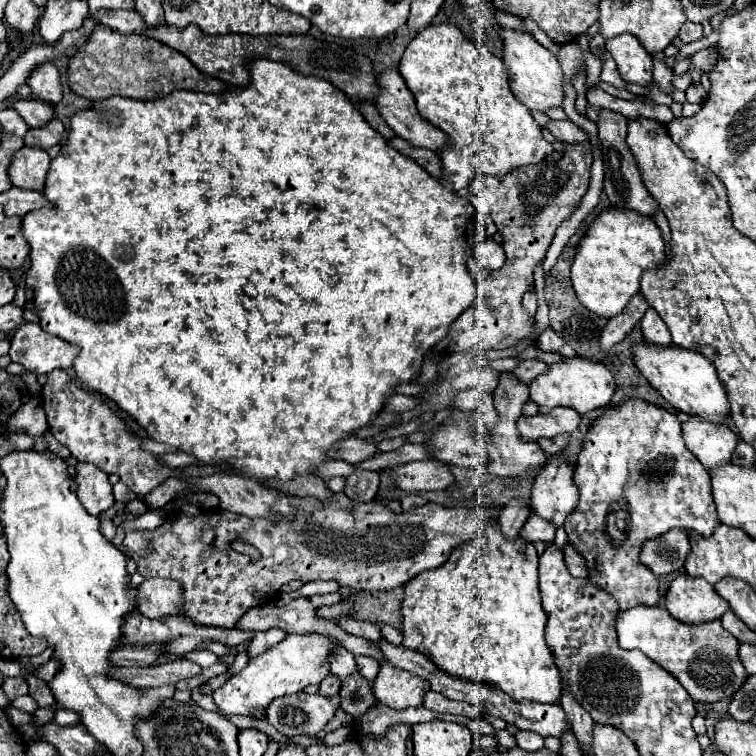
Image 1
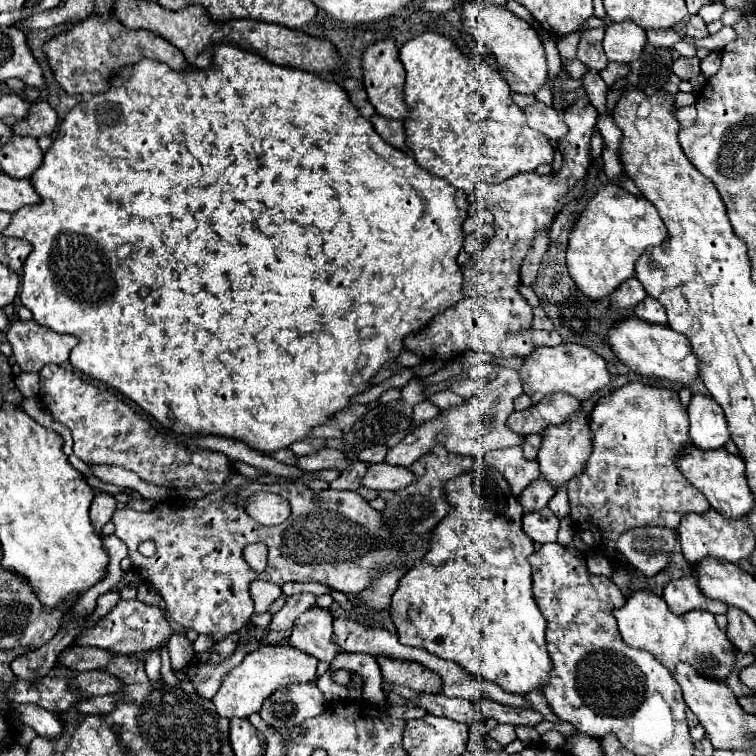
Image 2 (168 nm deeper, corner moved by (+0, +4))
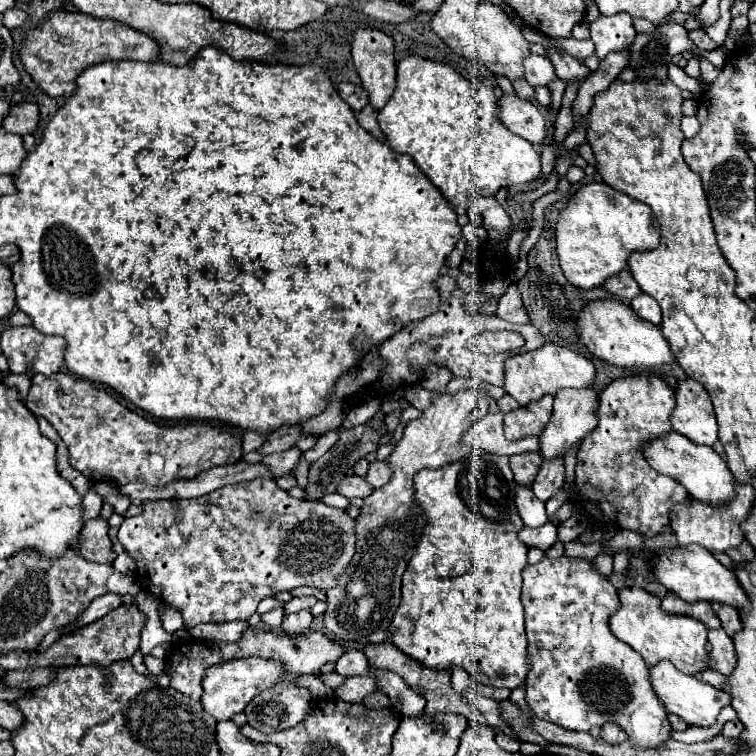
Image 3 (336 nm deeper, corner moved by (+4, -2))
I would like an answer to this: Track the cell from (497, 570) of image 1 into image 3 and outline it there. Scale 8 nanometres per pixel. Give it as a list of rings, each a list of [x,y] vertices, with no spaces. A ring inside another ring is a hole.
[[[472,452],[464,460],[436,470],[420,470],[414,478],[414,498],[424,512],[426,526],[402,576],[402,600],[392,620],[390,640],[426,668],[448,670],[452,666],[464,666],[482,684],[510,690],[520,686],[528,674],[528,642],[520,602],[522,568],[528,564],[528,548],[518,538],[524,524],[514,504],[516,484],[508,456]],[[482,510],[492,510],[492,520]]]

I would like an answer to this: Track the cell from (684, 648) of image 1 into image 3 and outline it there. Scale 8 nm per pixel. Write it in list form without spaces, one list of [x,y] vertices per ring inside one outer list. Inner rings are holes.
[[[622,588],[618,590],[618,596],[620,610],[610,618],[610,630],[618,636],[618,640],[632,646],[644,658],[648,668],[656,666],[660,660],[670,660],[684,674],[706,670],[704,658],[708,652],[704,650],[704,644],[708,630],[704,624],[700,624],[696,618],[666,614],[660,608],[660,598],[642,588]]]

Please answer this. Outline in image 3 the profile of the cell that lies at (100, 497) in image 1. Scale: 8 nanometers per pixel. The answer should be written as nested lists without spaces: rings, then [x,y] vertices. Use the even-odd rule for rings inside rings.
[[[102,518],[88,520],[80,530],[78,552],[84,560],[96,564],[112,564],[116,554],[112,550],[112,540],[108,538],[108,522]]]

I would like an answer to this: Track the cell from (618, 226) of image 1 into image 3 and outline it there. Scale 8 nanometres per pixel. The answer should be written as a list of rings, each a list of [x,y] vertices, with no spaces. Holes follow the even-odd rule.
[[[604,182],[584,184],[578,192],[574,192],[568,204],[560,210],[556,222],[556,252],[560,260],[560,268],[564,276],[578,288],[594,288],[600,286],[608,276],[620,272],[628,264],[628,254],[632,250],[652,250],[660,240],[658,228],[652,222],[650,208],[614,188],[608,188]]]

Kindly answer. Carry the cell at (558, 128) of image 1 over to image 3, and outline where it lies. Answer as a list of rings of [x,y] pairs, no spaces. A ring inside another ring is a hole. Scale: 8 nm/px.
[[[502,94],[498,98],[498,108],[500,108],[500,122],[510,132],[522,136],[532,144],[542,144],[542,140],[546,140],[546,120],[534,104],[518,96]]]

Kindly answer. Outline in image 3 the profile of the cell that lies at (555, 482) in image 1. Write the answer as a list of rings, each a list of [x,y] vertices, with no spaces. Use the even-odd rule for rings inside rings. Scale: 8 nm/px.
[[[588,386],[588,388],[568,388],[568,390],[556,392],[552,420],[548,422],[548,428],[540,434],[540,454],[542,454],[542,458],[564,456],[572,444],[582,442],[584,436],[588,432],[592,432],[592,428],[596,428],[596,424],[598,424],[596,410],[598,410],[598,392],[592,386]]]

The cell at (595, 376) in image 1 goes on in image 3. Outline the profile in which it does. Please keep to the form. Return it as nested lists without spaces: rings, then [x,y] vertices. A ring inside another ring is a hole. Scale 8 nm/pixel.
[[[548,342],[542,348],[536,348],[532,352],[524,352],[524,354],[516,354],[506,360],[504,390],[522,406],[522,404],[540,400],[546,394],[556,394],[556,390],[562,390],[562,388],[592,386],[594,376],[596,376],[594,364],[590,360],[586,360],[582,354]]]

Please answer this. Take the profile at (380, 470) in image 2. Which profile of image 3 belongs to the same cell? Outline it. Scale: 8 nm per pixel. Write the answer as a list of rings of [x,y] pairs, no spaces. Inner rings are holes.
[[[346,476],[346,478],[340,480],[340,484],[336,486],[336,492],[342,494],[342,496],[346,496],[346,498],[356,498],[356,496],[366,498],[366,496],[372,494],[372,490],[374,490],[374,488],[372,488],[364,478],[360,478],[360,476]]]

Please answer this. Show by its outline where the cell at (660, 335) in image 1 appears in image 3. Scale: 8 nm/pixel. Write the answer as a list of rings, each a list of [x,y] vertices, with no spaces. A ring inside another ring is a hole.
[[[648,294],[636,296],[636,298],[632,300],[632,308],[634,308],[634,312],[636,312],[640,318],[644,318],[644,320],[656,324],[656,326],[658,326],[660,320],[662,320],[662,312],[660,312],[658,302],[656,302],[652,296],[648,296]]]

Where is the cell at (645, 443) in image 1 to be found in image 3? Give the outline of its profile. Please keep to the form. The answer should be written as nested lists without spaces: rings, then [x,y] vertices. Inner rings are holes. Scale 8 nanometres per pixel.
[[[656,374],[616,378],[600,392],[598,426],[578,448],[576,488],[580,496],[594,500],[618,528],[634,530],[642,536],[656,536],[670,524],[670,508],[678,502],[688,502],[686,488],[652,470],[640,452],[640,446],[648,438],[672,430],[672,408],[674,390]]]

